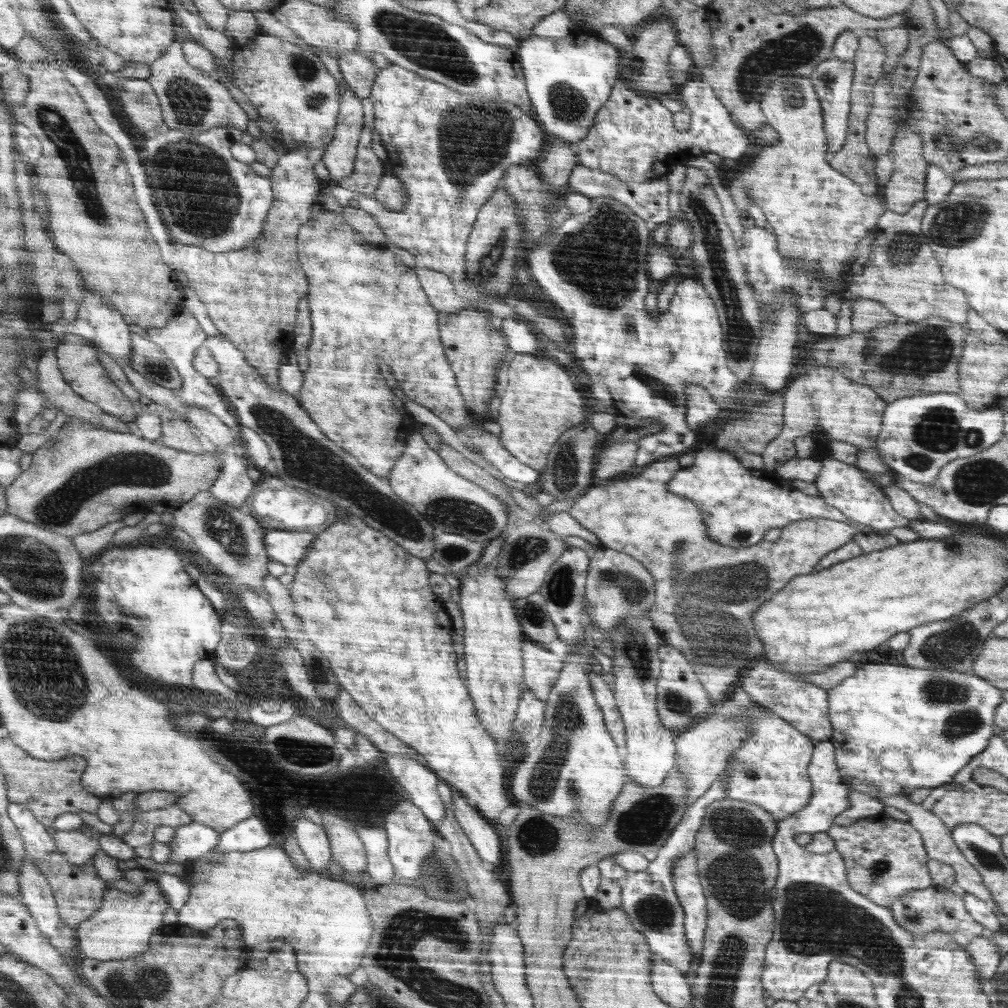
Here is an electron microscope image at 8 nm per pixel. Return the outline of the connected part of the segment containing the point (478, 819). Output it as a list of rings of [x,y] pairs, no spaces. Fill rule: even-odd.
[[[457,790],[452,794],[452,812],[462,828],[462,832],[476,849],[484,865],[498,866],[500,864],[500,840],[494,834],[494,828],[480,812]]]

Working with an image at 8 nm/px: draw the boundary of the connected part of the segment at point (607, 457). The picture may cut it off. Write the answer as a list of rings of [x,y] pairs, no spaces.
[[[621,442],[604,447],[596,457],[590,486],[612,480],[620,472],[631,471],[635,466],[636,448],[634,442]]]

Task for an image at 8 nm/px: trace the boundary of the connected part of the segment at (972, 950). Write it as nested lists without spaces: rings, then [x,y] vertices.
[[[985,933],[978,936],[977,939],[975,938],[965,949],[969,952],[971,961],[977,968],[981,983],[986,986],[987,982],[996,974],[1000,964],[1001,954],[999,953],[999,947],[996,946],[996,942],[992,940],[992,937]]]

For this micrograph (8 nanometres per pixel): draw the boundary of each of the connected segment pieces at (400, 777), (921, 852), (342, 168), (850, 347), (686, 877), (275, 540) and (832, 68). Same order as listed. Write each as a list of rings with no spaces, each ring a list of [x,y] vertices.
[[[386,755],[386,768],[394,776],[398,784],[404,788],[406,800],[410,800],[428,821],[437,823],[446,818],[446,806],[442,803],[438,784],[441,779],[428,766],[422,766],[416,759],[400,755]]]
[[[883,814],[858,819],[850,826],[834,825],[826,832],[845,860],[851,887],[876,904],[892,906],[907,892],[933,884],[929,874],[929,856],[924,838],[908,821],[894,820]]]
[[[344,81],[341,86],[341,116],[337,136],[325,148],[321,158],[330,173],[331,183],[348,178],[356,170],[357,146],[364,127],[362,100]]]
[[[930,316],[920,322],[899,321],[869,332],[852,332],[844,338],[816,342],[810,345],[808,357],[816,365],[835,368],[850,381],[876,390],[889,403],[918,394],[960,394],[960,361],[968,333],[966,325]]]
[[[690,849],[674,864],[672,870],[673,887],[682,905],[685,919],[685,936],[694,956],[703,952],[703,941],[707,925],[707,900],[703,893],[696,868],[696,851]]]
[[[267,530],[264,544],[272,561],[281,562],[293,570],[315,540],[315,532],[300,530]]]
[[[831,56],[818,67],[815,67],[813,74],[809,76],[809,79],[813,83],[813,89],[817,92],[818,98],[821,100],[828,155],[840,150],[845,141],[854,67],[855,65],[852,60],[838,60],[834,56]]]

